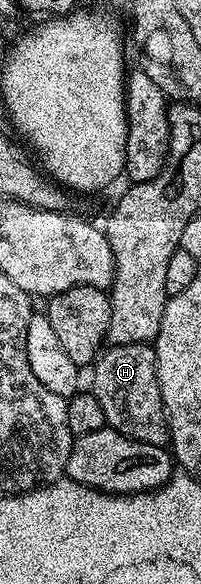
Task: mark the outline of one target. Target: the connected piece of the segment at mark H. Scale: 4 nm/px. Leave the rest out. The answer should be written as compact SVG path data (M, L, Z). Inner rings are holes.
M150 343L111 344L94 361L94 368L90 387L97 402L101 402L101 410L105 410L107 427L128 436L130 440L152 444L158 448L164 447L168 443L169 433L167 415L163 409L161 390L157 382L154 347Z

